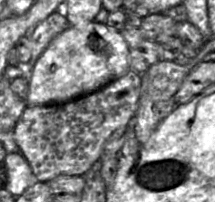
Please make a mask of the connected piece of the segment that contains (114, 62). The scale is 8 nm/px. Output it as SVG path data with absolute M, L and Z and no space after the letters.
M95 21L68 26L49 43L29 73L26 104L63 104L104 87L128 70L129 47L120 32Z

